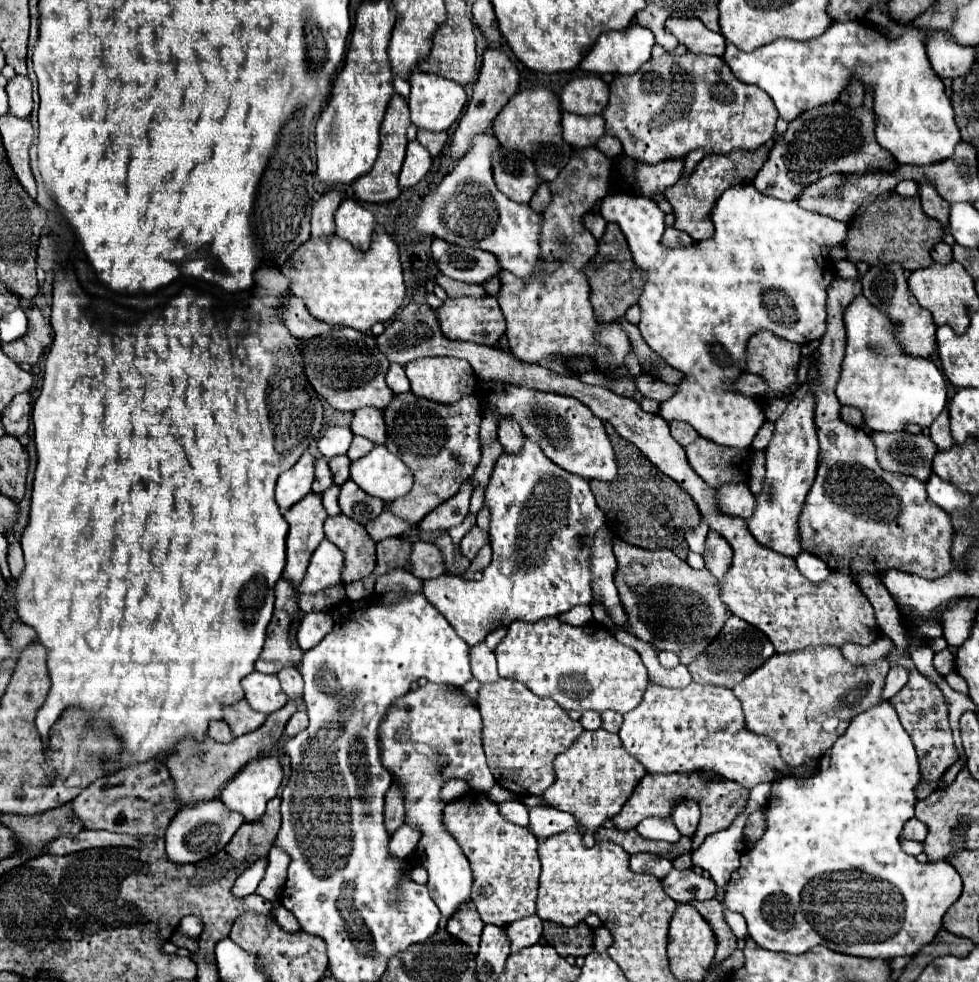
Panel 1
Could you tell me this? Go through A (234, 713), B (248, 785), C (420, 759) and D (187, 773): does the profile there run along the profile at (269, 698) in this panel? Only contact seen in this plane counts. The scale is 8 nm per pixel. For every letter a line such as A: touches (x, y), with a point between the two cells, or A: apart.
A: touches (253, 708)
B: apart
C: apart
D: touches (277, 709)

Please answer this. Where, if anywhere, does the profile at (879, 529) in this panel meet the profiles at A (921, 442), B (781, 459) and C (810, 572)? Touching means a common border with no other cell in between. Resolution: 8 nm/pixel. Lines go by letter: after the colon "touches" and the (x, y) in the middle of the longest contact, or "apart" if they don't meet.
A: touches (888, 470)
B: touches (816, 469)
C: touches (819, 558)

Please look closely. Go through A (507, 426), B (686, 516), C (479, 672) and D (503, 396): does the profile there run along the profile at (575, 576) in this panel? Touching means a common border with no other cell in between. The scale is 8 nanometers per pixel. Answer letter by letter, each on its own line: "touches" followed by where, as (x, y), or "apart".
A: touches (518, 452)
B: touches (599, 507)
C: touches (477, 643)
D: touches (554, 462)

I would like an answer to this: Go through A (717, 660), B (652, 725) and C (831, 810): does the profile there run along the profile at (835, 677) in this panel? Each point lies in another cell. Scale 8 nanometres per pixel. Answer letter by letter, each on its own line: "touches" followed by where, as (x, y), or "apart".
A: touches (754, 670)
B: touches (760, 734)
C: touches (847, 728)

